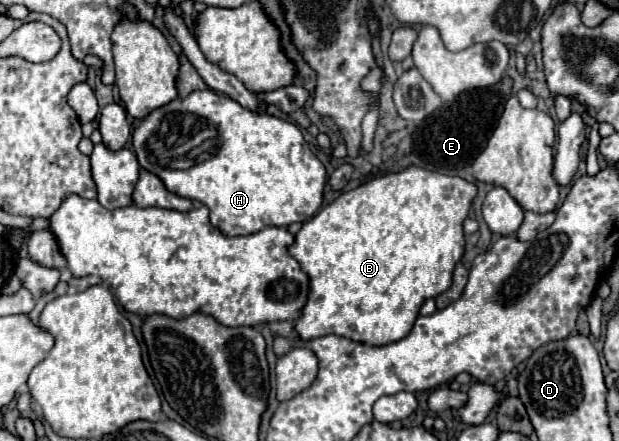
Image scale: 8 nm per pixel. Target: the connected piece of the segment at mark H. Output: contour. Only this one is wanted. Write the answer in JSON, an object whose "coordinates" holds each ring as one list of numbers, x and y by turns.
{"coordinates":[[203,90,203,92,191,92,185,100,181,98,175,98,171,100,169,104,165,106,159,106,155,108,149,116,145,116,139,126,135,128,133,132,133,150,135,150,135,156,139,160,139,166,155,176,161,178,161,182,165,184,165,188,177,196,183,196,183,198,189,198,189,200,199,200,203,202,209,210,211,210,211,222,213,226,217,226,219,230,223,230,225,234,229,236,239,236,239,234,253,234,253,232,259,232,267,226,289,226,293,222,303,222,307,218,311,218,321,202,323,202,323,188,325,188,325,180,327,180,327,174,325,174,325,166,315,158,315,154,309,150,307,142,303,140,303,134,299,132,297,126,285,122,285,120,279,120,275,116,269,116,269,114,255,114,255,112,249,112,245,108,241,108,237,102,233,102,229,96,225,94,217,94,217,92,211,92,211,90]]}

